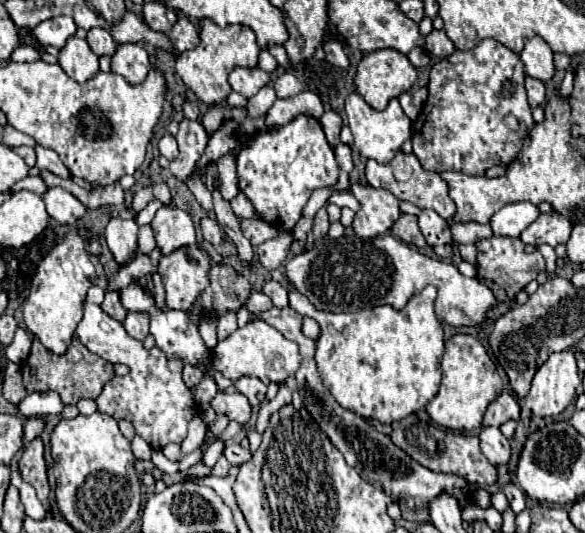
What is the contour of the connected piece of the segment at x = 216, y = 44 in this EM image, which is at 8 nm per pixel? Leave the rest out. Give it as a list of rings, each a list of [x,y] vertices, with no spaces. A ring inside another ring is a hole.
[[[202,19],[198,23],[198,35],[200,35],[198,47],[194,51],[186,51],[178,55],[176,73],[182,77],[184,85],[192,89],[202,103],[216,105],[222,103],[230,93],[228,73],[234,67],[256,67],[260,45],[256,43],[256,35],[252,29],[244,25],[220,27],[212,19]]]

